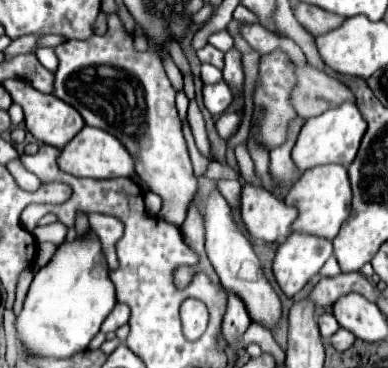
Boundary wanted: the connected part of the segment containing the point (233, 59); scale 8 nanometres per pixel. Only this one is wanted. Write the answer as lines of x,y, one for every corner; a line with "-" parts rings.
235,48
225,54
223,80
227,82
227,86
231,86
231,92
233,92
233,102
224,113
241,110
243,108
243,64
241,64
241,54

